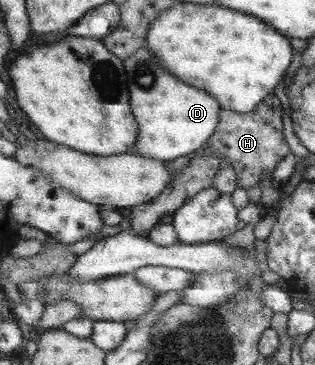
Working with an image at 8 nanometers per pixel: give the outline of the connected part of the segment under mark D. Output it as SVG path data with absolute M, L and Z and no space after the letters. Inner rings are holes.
M148 44L124 60L128 71L133 115L140 124L134 152L161 161L193 155L201 151L220 122L220 103L205 91L199 91L175 75L169 75L160 59L149 51Z

